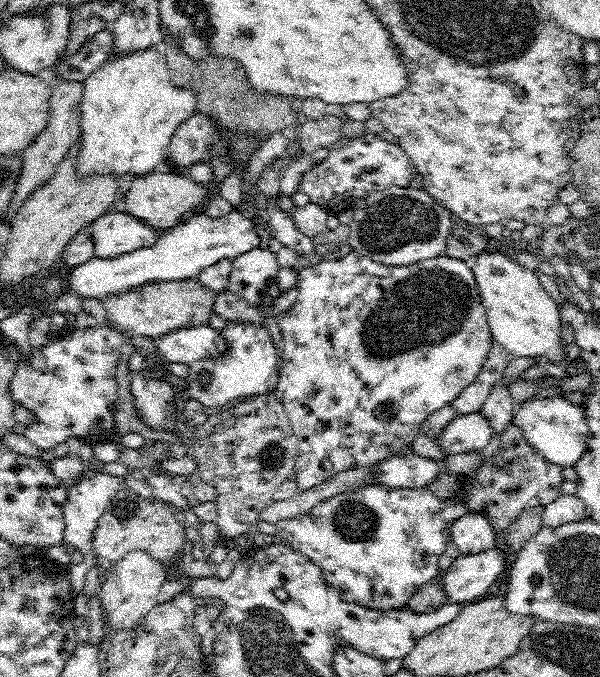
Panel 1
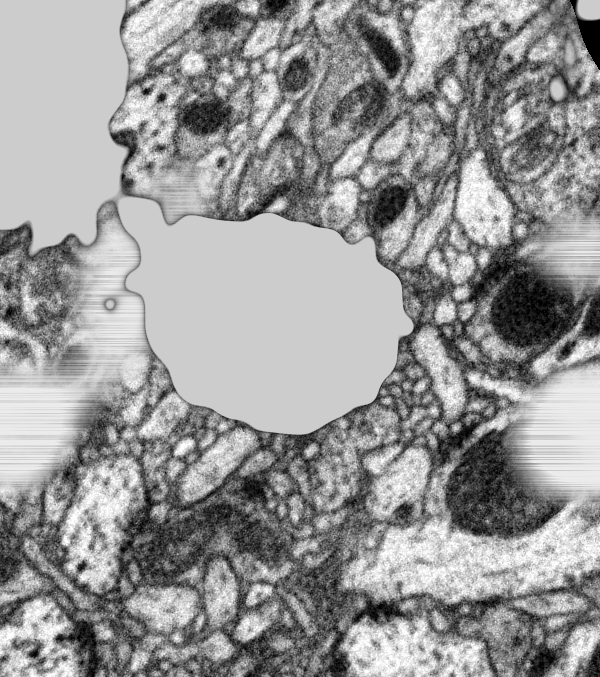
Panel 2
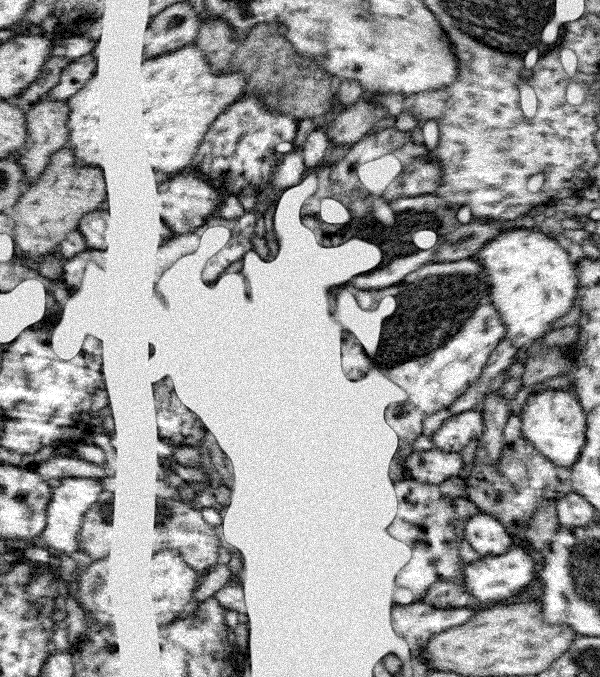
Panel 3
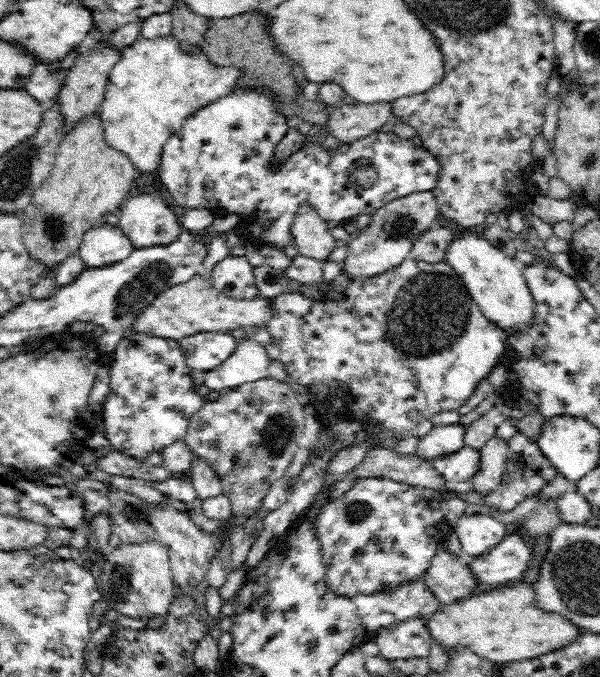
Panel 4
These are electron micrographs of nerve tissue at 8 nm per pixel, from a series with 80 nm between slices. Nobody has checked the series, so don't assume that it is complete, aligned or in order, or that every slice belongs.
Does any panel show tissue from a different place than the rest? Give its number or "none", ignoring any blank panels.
2

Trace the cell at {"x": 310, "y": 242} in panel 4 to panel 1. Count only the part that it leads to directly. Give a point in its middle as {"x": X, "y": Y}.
{"x": 311, "y": 220}

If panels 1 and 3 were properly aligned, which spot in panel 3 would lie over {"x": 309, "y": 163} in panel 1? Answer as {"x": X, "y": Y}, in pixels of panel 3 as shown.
{"x": 322, "y": 167}

